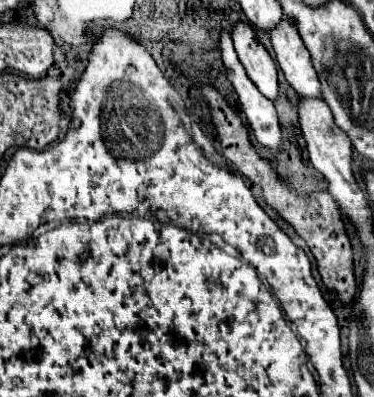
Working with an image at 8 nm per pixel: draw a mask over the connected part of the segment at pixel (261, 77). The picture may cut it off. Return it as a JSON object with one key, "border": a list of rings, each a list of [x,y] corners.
{"border":[[[235,24],[233,26],[233,44],[235,52],[247,72],[247,76],[253,80],[257,90],[269,98],[279,98],[279,84],[277,84],[277,68],[265,46],[257,40],[255,30],[249,24]]]}

